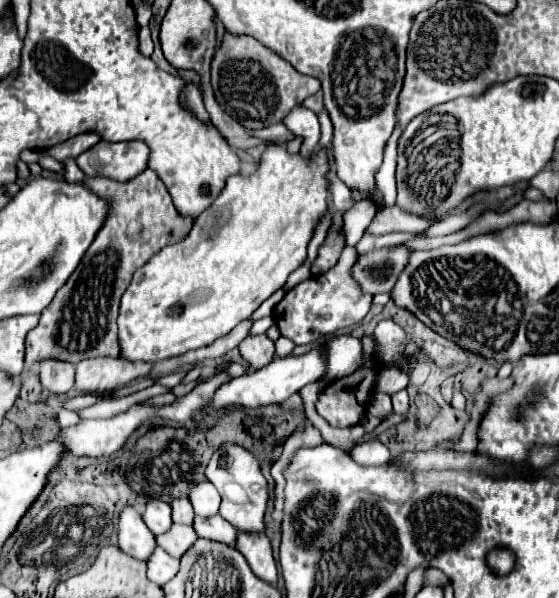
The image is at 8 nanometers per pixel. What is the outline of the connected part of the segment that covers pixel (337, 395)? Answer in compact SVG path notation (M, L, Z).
M360 337L362 343L362 365L360 369L356 369L354 373L346 375L346 377L338 377L332 383L328 383L328 387L320 393L318 401L316 401L316 411L332 425L332 427L352 427L360 421L360 417L366 413L366 403L370 399L370 395L374 393L374 381L376 375L380 373L382 367L390 367L390 369L402 369L402 363L384 363L376 357L376 341L374 337Z

